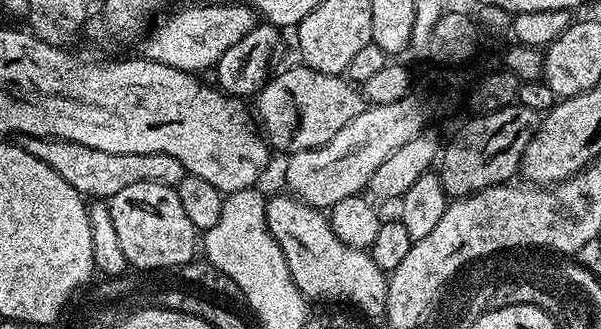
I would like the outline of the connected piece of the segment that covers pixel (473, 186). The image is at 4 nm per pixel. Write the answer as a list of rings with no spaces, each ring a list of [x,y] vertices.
[[[518,104],[506,106],[492,114],[480,113],[475,117],[479,118],[465,123],[459,135],[448,146],[446,143],[441,154],[441,165],[437,173],[451,200],[468,198],[470,194],[490,186],[510,183],[514,179],[511,177],[520,173],[523,153],[529,148],[531,137],[539,129],[541,121],[540,115]]]

